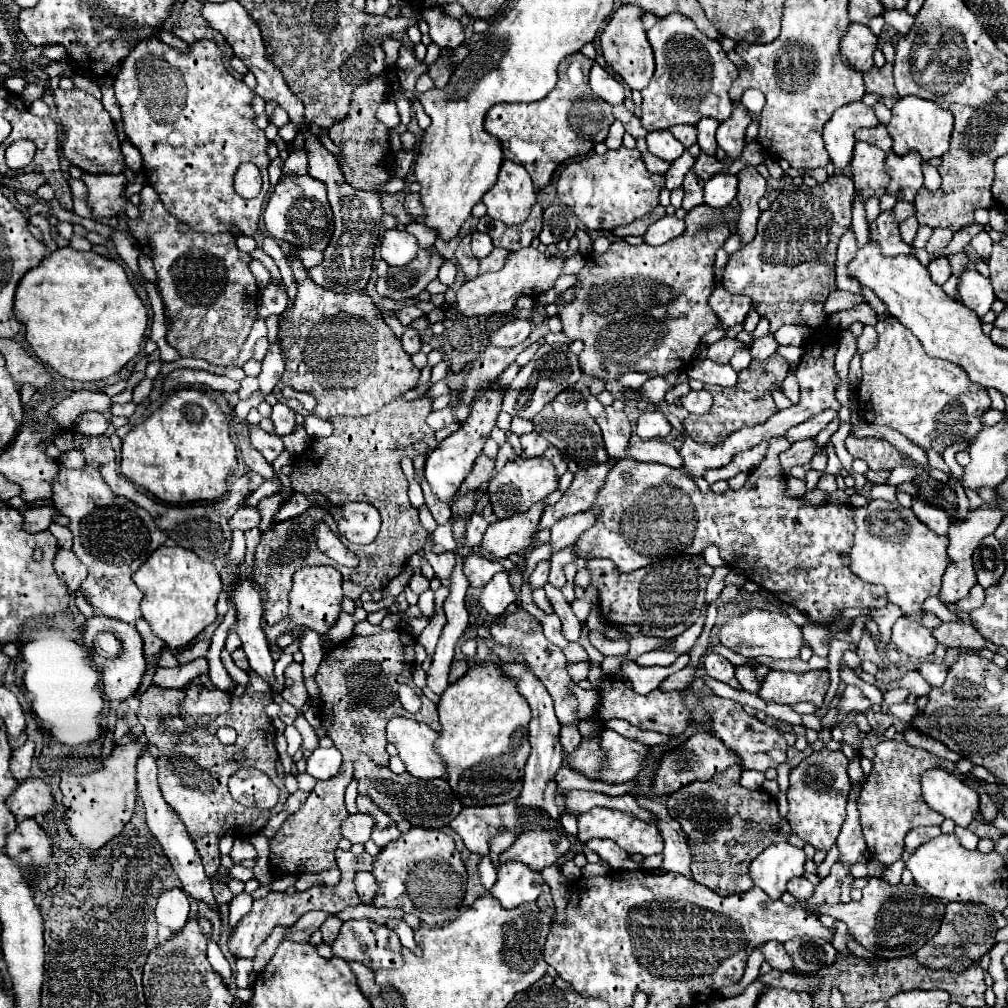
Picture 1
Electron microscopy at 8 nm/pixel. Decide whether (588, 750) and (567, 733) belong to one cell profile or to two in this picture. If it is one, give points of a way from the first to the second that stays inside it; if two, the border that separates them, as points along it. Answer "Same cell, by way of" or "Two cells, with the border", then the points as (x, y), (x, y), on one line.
Two cells, with the border (565, 763), (567, 762), (568, 756), (571, 755), (573, 751), (577, 750), (577, 747), (579, 747), (579, 745), (581, 744), (582, 738)

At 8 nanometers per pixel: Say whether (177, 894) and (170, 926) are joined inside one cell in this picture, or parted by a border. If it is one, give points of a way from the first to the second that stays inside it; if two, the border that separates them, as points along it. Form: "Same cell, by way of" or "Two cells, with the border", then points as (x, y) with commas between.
Same cell, by way of (176, 910)

